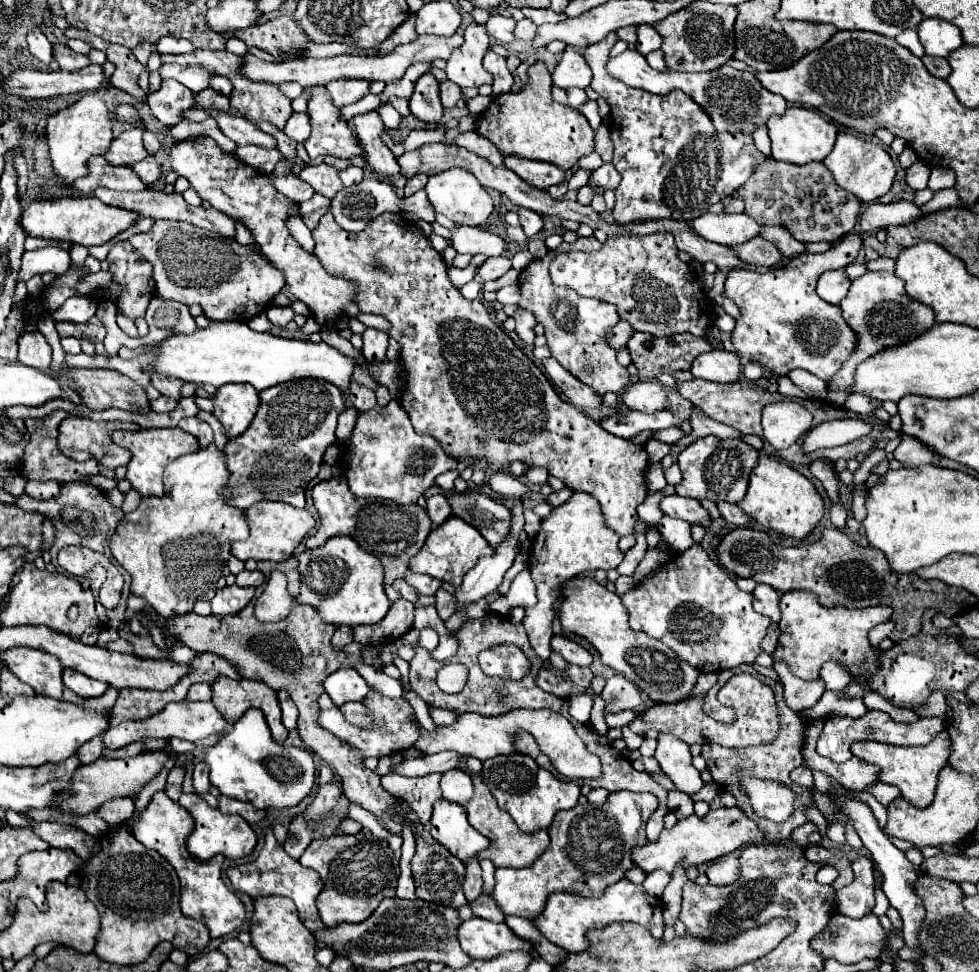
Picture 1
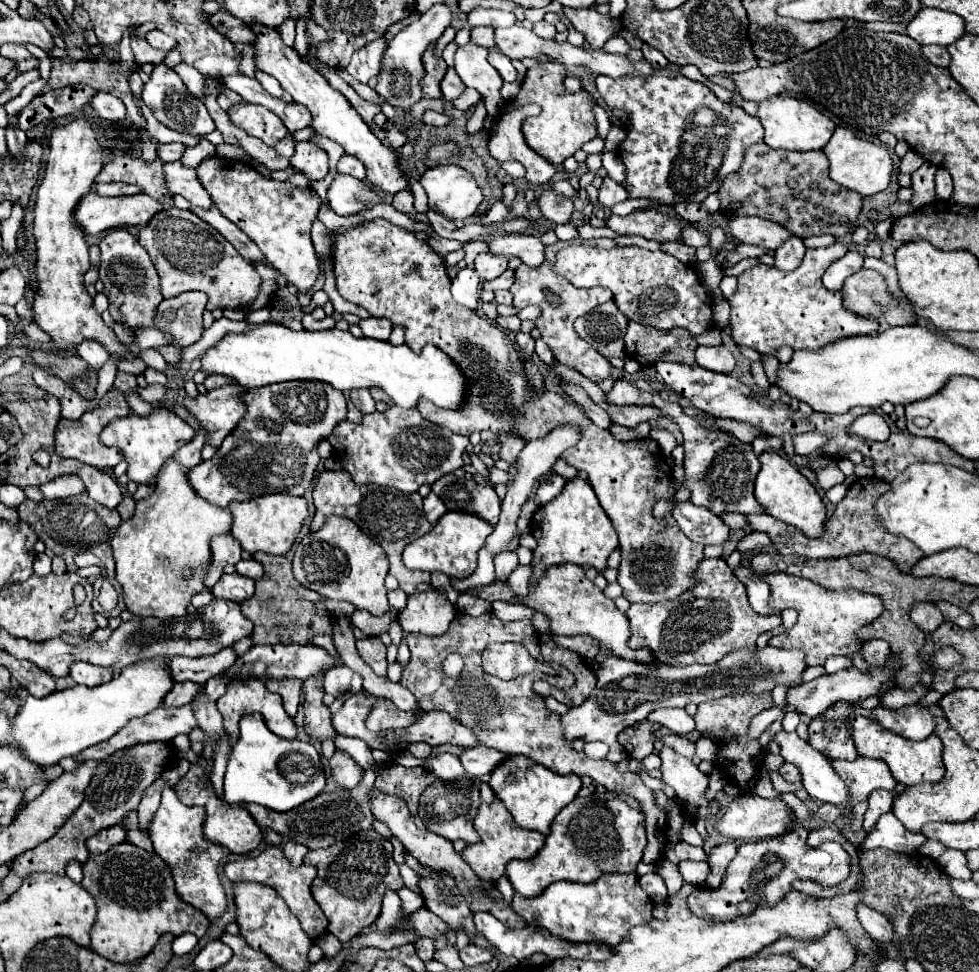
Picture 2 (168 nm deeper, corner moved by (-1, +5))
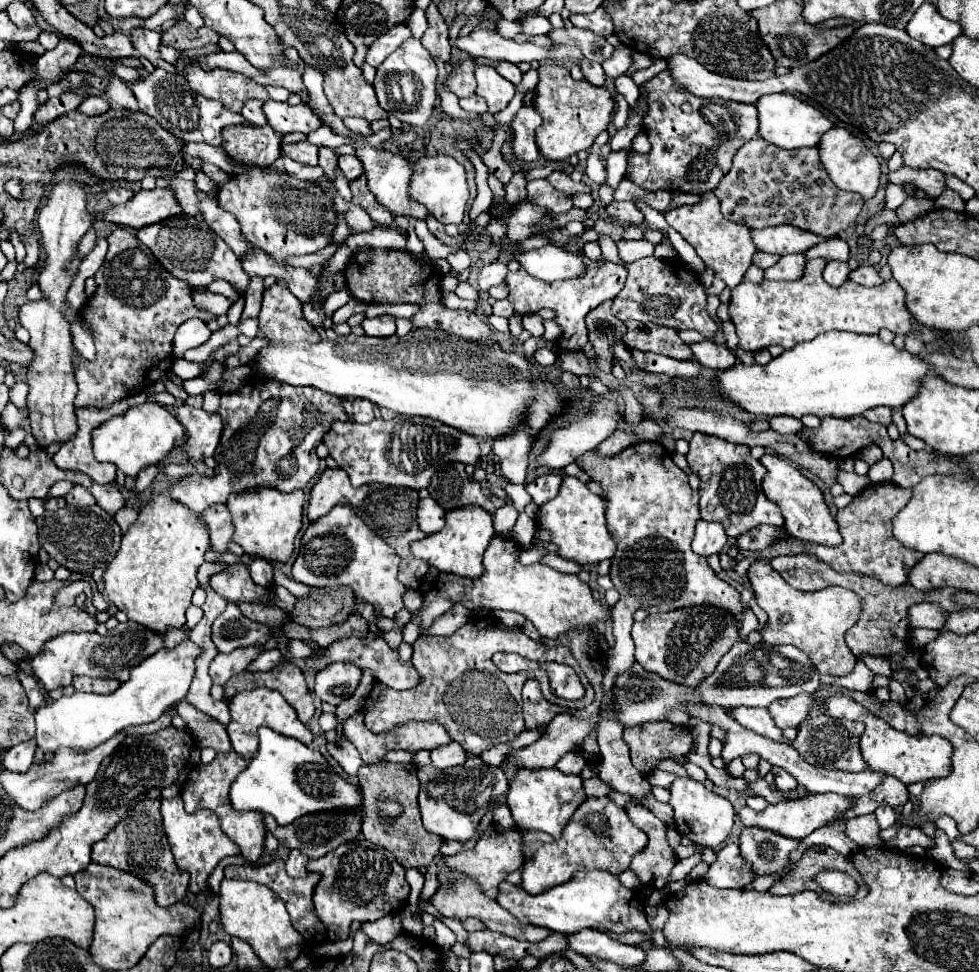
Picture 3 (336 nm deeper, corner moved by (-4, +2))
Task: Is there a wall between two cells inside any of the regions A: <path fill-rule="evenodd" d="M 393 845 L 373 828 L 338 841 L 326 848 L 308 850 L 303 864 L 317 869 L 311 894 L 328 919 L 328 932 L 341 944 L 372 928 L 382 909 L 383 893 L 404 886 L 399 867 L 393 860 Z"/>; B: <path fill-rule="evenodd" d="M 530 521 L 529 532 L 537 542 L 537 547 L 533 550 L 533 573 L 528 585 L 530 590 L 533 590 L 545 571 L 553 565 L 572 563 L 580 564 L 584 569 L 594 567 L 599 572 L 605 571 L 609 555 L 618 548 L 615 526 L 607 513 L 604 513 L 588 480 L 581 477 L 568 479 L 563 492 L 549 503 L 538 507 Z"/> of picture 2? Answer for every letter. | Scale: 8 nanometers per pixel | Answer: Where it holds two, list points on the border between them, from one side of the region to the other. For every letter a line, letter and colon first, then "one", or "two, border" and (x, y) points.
A: one
B: one

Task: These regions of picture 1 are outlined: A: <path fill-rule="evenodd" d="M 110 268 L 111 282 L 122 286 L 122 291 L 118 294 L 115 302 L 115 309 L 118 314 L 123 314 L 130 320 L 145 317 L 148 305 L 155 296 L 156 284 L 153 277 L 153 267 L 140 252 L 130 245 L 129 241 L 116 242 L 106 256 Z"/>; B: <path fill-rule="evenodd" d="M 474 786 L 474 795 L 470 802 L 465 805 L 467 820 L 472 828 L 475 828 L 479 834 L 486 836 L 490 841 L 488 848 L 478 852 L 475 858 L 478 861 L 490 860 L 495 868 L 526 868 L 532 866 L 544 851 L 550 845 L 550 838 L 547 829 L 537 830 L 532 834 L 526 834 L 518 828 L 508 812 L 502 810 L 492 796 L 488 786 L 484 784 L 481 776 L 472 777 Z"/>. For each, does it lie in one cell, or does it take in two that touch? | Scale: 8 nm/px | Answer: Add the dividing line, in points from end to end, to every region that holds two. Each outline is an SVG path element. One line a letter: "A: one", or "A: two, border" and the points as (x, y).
A: one
B: one

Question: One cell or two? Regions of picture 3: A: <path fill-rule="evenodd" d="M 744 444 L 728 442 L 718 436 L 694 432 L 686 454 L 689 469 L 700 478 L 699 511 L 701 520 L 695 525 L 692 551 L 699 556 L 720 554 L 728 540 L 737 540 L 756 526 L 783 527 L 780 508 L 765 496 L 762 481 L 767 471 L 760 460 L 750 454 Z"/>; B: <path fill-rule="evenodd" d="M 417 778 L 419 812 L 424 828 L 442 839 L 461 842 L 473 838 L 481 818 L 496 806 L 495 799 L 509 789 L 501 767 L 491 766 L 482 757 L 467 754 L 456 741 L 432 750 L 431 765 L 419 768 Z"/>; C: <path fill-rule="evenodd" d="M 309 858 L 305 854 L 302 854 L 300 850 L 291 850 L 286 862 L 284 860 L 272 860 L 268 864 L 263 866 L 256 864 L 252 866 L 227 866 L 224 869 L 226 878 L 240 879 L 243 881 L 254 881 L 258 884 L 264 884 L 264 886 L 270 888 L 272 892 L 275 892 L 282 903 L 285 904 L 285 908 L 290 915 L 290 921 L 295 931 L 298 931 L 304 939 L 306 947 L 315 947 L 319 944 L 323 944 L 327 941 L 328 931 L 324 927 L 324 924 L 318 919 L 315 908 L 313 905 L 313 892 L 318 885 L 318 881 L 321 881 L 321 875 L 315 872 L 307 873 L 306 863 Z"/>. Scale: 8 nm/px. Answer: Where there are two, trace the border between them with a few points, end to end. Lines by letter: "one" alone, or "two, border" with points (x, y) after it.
A: two, border (701, 520), (716, 521), (729, 538)
B: two, border (469, 755), (462, 764), (445, 768), (431, 765)
C: two, border (285, 862), (285, 872), (291, 877), (300, 877), (307, 874)

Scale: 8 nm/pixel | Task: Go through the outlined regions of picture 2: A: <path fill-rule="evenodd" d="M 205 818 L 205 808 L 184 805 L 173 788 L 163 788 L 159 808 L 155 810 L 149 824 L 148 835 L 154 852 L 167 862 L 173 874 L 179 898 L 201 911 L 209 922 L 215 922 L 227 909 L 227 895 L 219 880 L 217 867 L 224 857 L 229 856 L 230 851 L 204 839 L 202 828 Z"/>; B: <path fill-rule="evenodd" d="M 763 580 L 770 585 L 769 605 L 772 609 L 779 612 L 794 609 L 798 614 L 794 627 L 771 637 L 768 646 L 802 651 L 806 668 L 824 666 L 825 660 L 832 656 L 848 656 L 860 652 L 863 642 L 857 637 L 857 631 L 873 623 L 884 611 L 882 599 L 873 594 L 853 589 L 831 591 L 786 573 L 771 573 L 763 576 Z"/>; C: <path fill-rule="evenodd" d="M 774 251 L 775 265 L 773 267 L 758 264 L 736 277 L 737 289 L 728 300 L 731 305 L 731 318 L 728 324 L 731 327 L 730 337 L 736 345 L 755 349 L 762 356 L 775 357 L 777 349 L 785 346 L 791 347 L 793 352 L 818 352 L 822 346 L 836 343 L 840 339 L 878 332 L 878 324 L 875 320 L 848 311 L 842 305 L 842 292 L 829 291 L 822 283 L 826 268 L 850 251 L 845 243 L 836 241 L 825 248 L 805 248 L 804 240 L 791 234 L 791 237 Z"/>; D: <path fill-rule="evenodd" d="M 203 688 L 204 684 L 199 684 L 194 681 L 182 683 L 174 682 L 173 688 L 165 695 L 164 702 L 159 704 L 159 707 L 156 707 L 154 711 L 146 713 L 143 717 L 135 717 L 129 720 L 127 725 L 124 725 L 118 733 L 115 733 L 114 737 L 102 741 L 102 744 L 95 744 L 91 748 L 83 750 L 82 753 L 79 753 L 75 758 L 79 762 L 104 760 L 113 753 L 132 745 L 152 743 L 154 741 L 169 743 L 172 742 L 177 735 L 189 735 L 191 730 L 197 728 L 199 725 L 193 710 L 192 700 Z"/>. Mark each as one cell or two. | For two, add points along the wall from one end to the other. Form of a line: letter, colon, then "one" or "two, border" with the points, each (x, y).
A: one
B: one
C: two, border (806, 248), (801, 262), (791, 270), (782, 270), (773, 266)
D: two, border (191, 702), (179, 706), (165, 706), (163, 703)

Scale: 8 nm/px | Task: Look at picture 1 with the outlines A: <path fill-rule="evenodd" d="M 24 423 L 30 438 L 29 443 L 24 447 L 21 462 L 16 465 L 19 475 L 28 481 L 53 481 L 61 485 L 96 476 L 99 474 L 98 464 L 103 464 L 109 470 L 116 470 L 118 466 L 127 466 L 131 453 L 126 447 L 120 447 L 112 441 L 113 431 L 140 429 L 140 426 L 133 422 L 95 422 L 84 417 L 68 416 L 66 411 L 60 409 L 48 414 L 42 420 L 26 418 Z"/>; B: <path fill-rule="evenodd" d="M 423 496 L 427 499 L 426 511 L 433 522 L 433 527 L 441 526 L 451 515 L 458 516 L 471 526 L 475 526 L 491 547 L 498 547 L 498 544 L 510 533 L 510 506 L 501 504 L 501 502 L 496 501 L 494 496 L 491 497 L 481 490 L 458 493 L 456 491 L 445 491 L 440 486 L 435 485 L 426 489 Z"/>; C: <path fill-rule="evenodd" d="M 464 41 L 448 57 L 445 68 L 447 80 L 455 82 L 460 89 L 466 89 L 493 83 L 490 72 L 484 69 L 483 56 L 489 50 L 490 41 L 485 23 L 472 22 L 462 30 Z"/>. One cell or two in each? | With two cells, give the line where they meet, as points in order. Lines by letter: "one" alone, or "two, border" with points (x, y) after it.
A: two, border (67, 415), (57, 428), (57, 447), (63, 454), (75, 461), (93, 458), (98, 463)
B: two, border (427, 499), (431, 495), (441, 494), (447, 500), (451, 514)
C: one

